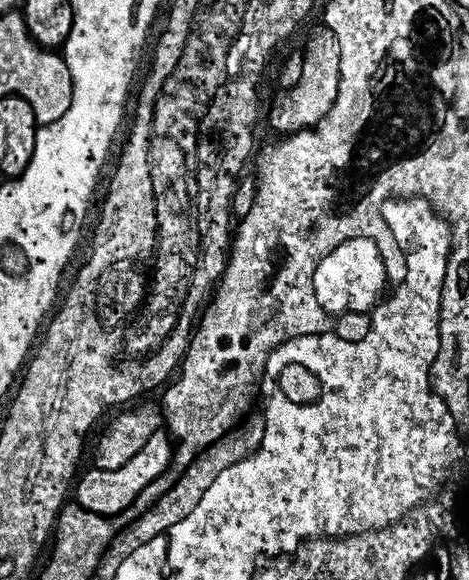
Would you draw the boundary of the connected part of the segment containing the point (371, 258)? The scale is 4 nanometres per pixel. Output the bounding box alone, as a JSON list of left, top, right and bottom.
[311,237,385,316]

